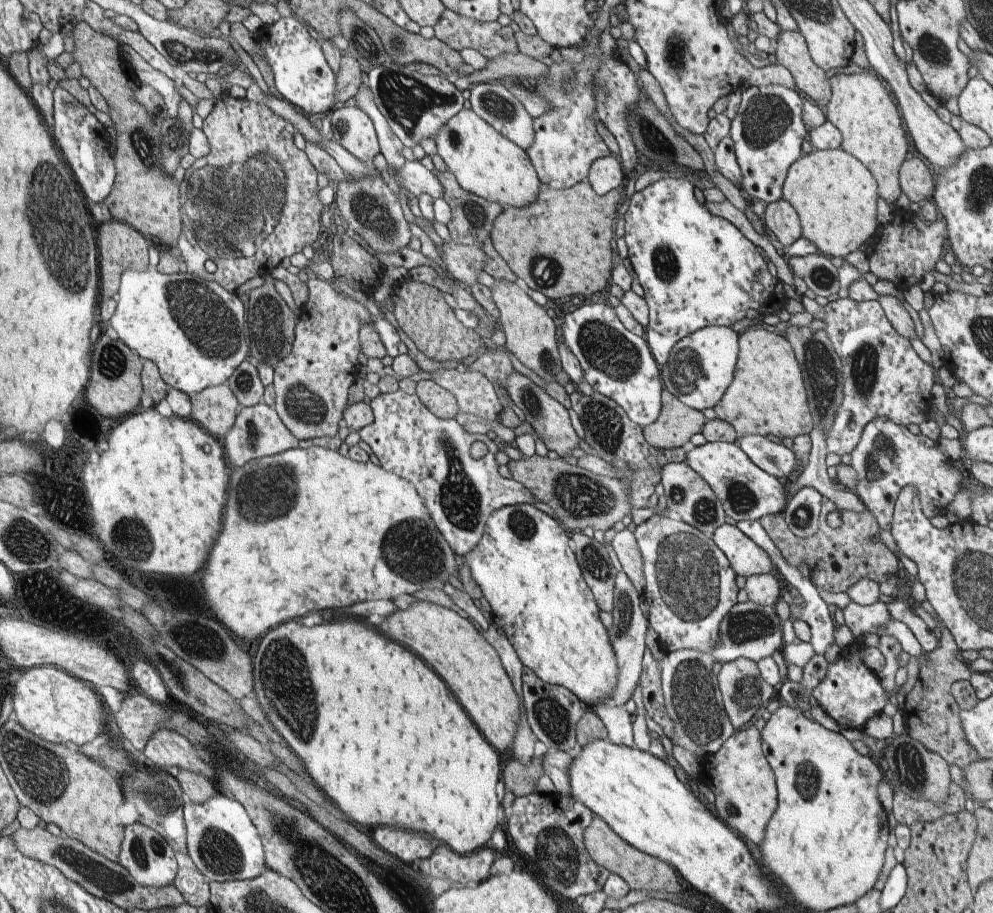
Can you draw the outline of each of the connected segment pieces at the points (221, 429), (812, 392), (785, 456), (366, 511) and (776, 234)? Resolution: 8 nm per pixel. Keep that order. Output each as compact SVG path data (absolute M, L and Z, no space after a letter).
M226 382L206 387L191 397L191 418L210 434L224 438L233 428L241 407L241 403Z
M790 324L786 331L786 338L794 349L796 360L802 371L813 424L826 436L831 431L835 414L844 398L841 358L834 350L828 335L822 329L817 332L810 332L809 326L797 328Z
M746 435L740 439L740 448L758 468L786 482L790 472L799 468L799 460L792 449L774 443L762 435Z
M313 445L309 448L296 447L294 450L285 450L282 454L253 459L244 466L233 468L228 493L222 538L218 538L218 546L213 546L214 554L210 554L210 562L206 564L204 590L210 608L216 612L216 616L240 638L254 640L260 636L260 640L270 628L292 618L302 618L308 612L320 612L324 608L346 608L356 603L380 599L393 601L396 596L412 595L430 586L434 590L442 590L450 576L456 574L456 564L461 562L441 530L438 530L437 523L426 508L425 499L413 483L386 470L381 464L374 464L370 460L358 462L349 456L343 456L337 450Z
M783 198L768 204L762 221L768 234L779 248L789 247L802 237L803 230L799 214Z

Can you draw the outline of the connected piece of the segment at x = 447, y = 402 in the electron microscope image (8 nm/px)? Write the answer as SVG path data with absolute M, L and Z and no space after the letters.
M432 380L418 382L415 394L441 419L454 419L460 412L455 394L450 393Z

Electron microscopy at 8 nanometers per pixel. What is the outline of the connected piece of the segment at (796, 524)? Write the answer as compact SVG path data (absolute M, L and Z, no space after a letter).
M812 487L795 492L782 515L788 528L800 538L810 539L818 532L823 496Z

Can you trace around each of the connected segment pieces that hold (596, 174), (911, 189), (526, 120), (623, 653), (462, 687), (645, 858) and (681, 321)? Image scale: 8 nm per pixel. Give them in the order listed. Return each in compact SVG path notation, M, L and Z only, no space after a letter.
M610 154L591 164L587 180L599 195L605 195L611 190L622 188L626 177L620 157Z
M916 156L906 159L900 167L901 191L911 202L922 204L925 200L931 200L935 191L935 181L935 176L930 172L924 160Z
M500 82L477 83L470 87L470 106L494 130L505 136L510 142L527 151L534 142L535 128L533 116L526 110L522 101Z
M618 572L615 580L615 587L613 588L614 608L611 612L613 624L607 631L615 650L619 666L619 679L611 695L610 702L616 706L623 707L630 698L634 697L639 686L643 669L643 656L647 648L644 643L644 638L646 638L649 620L646 619L646 616L644 616L640 609L640 593L636 590L628 575L624 574L624 572Z
M417 601L407 610L398 610L379 626L382 632L396 642L402 643L417 655L421 655L442 678L446 678L449 689L456 695L470 718L482 731L485 739L499 752L511 750L515 732L521 720L521 698L514 690L513 682L499 659L498 651L474 628L471 620L462 618L454 610L430 601Z
M594 815L594 822L592 822L590 828L587 828L584 833L584 842L588 854L594 859L596 864L601 867L607 868L611 873L616 873L621 876L631 889L638 890L666 890L666 892L672 892L676 894L681 891L680 882L678 882L678 876L674 869L663 860L650 856L637 848L634 848L631 844L628 844L625 840L622 840L618 834L606 824L603 818L598 815Z
M666 178L659 180L648 187L644 188L642 191L636 191L630 200L630 205L625 213L625 234L623 235L628 247L627 256L630 258L633 269L635 270L638 280L644 289L644 300L649 308L649 323L645 328L645 339L648 343L649 350L653 354L655 361L658 364L664 366L669 357L669 352L672 350L674 344L679 340L682 340L685 336L700 330L701 328L718 325L731 328L731 326L737 321L742 320L746 317L746 312L752 308L752 310L757 310L758 314L765 317L768 314L776 314L778 310L785 308L786 302L790 295L792 294L783 284L780 279L776 276L770 275L768 267L766 266L768 259L764 256L764 253L759 247L754 245L748 238L744 237L744 234L730 223L728 220L712 215L705 203L698 203L694 197L694 185L684 178Z

